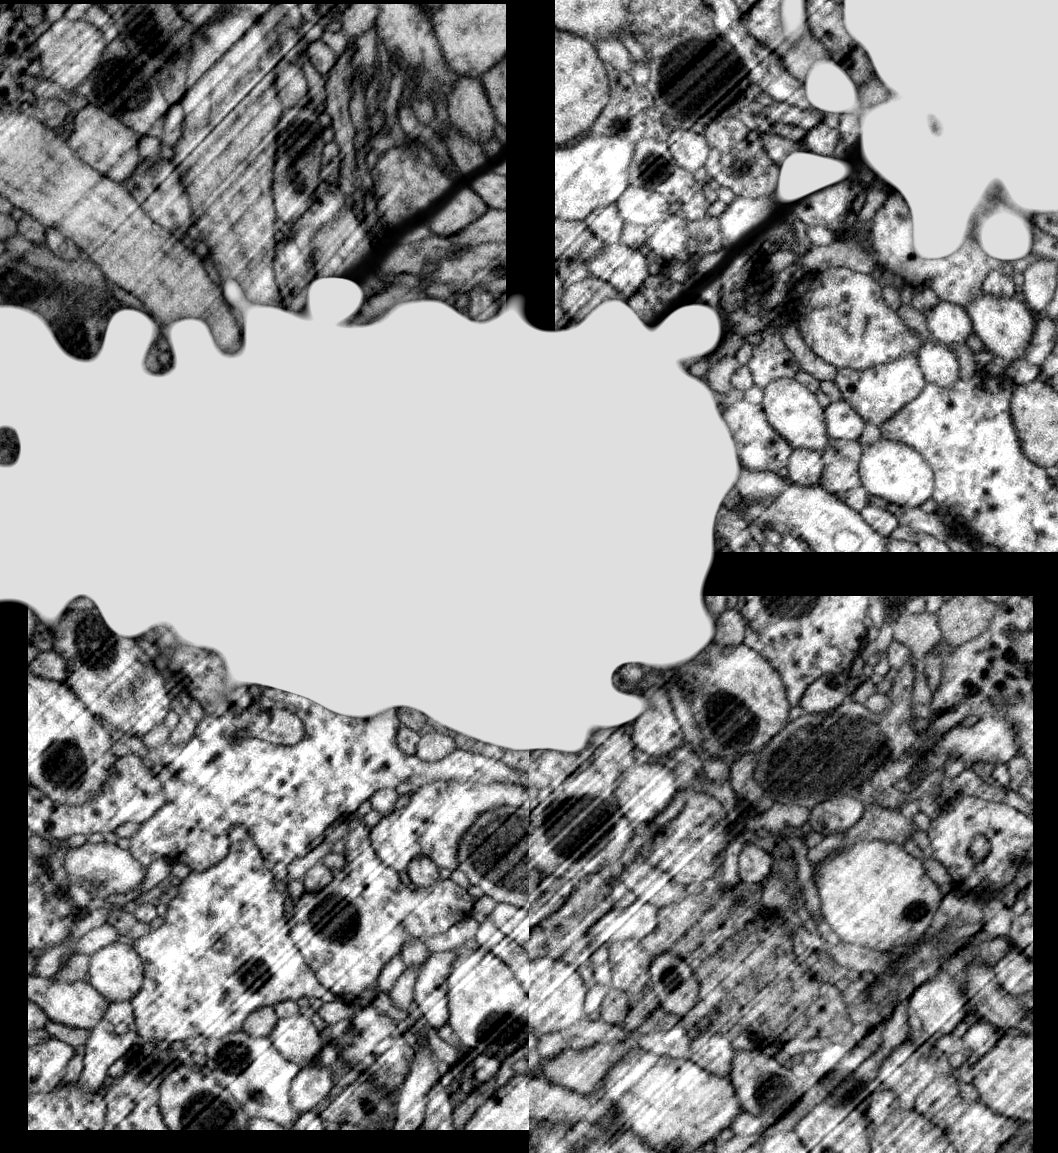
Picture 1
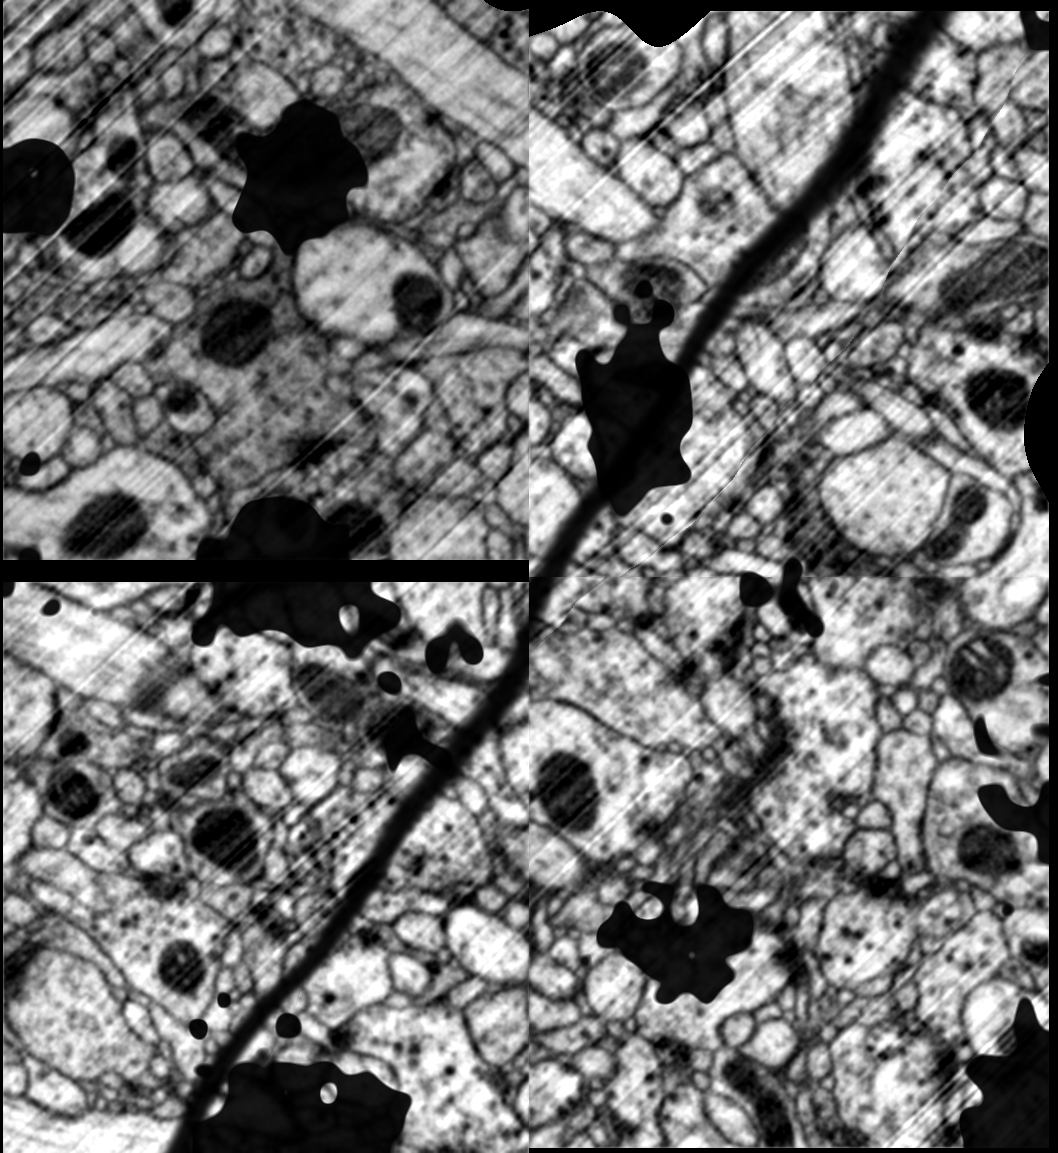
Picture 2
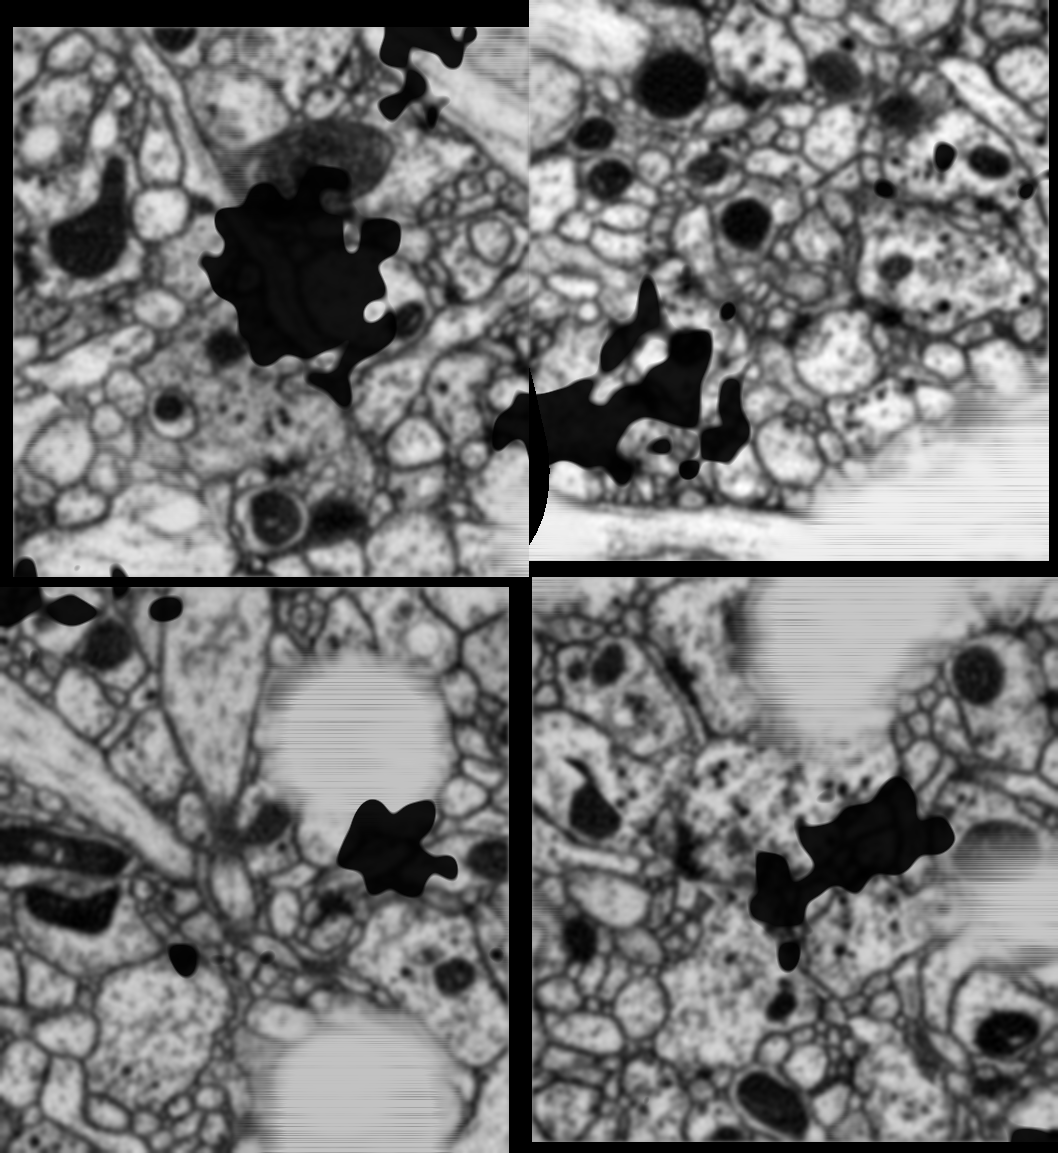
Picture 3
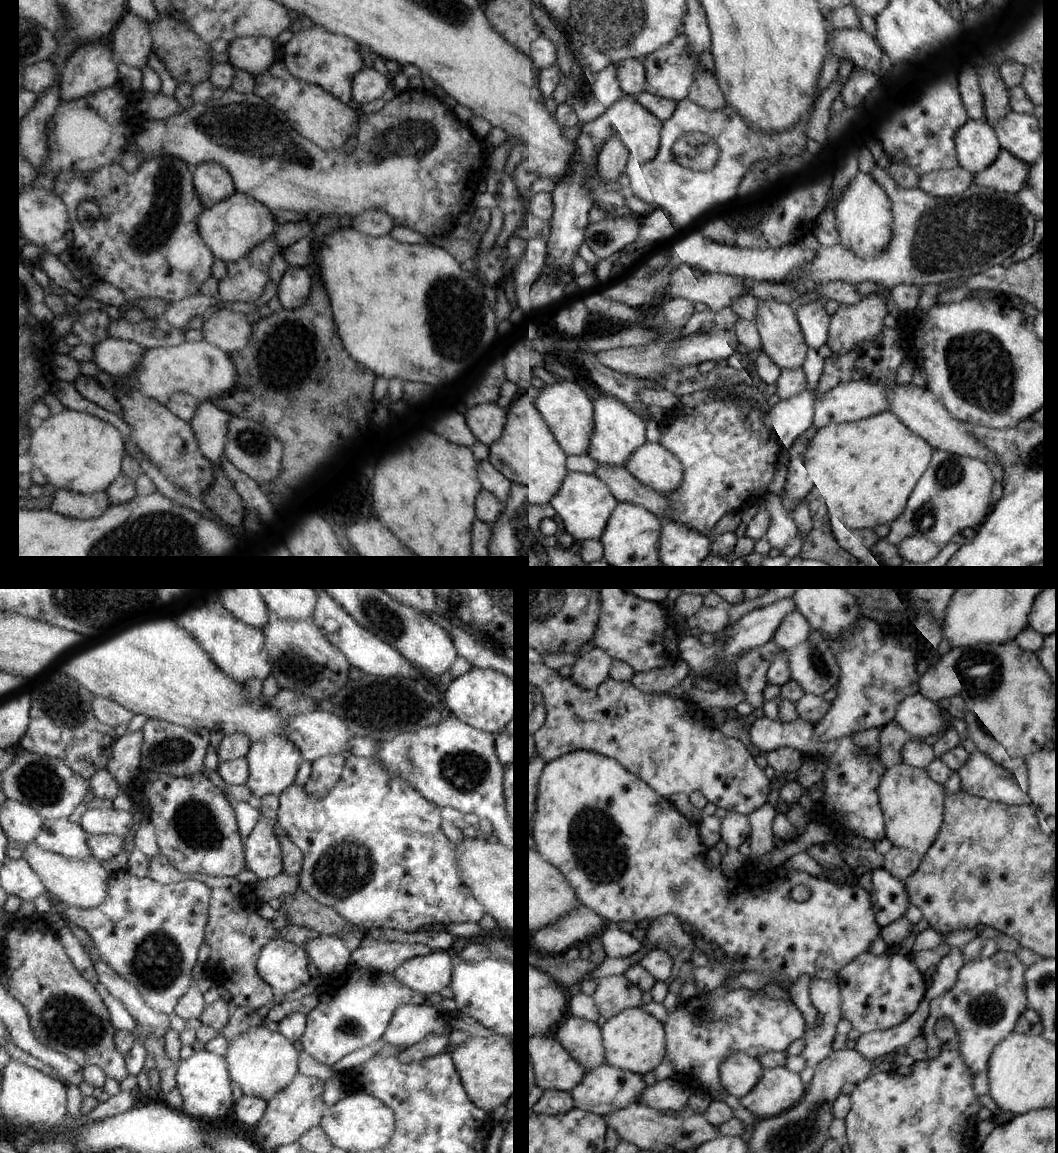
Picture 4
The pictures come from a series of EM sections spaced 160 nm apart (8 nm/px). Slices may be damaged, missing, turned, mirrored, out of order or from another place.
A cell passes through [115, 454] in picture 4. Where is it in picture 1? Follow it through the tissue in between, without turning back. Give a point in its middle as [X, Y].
[552, 997]

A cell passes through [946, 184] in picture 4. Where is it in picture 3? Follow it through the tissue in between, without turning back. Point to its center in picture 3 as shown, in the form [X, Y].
[488, 820]

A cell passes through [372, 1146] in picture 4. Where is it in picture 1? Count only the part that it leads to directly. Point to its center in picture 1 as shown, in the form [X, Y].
[901, 475]

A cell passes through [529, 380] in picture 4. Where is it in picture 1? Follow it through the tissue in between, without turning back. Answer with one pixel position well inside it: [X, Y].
[1018, 974]

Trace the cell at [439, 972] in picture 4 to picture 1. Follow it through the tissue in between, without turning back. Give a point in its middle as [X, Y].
[948, 322]

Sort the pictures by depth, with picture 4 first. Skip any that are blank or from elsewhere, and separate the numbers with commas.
4, 2, 3, 1

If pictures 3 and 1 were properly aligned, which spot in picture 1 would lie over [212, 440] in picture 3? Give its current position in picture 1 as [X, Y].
[718, 1023]

